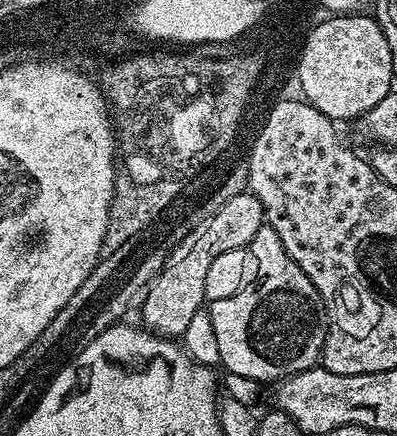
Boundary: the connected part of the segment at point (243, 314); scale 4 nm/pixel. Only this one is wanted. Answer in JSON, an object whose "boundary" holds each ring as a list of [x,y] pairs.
{"boundary":[[[268,223],[255,231],[255,239],[251,239],[247,250],[251,276],[237,294],[208,302],[207,310],[219,343],[224,372],[260,383],[276,383],[314,368],[320,362],[327,328],[325,305],[315,283],[287,255],[283,239],[279,239]]]}

